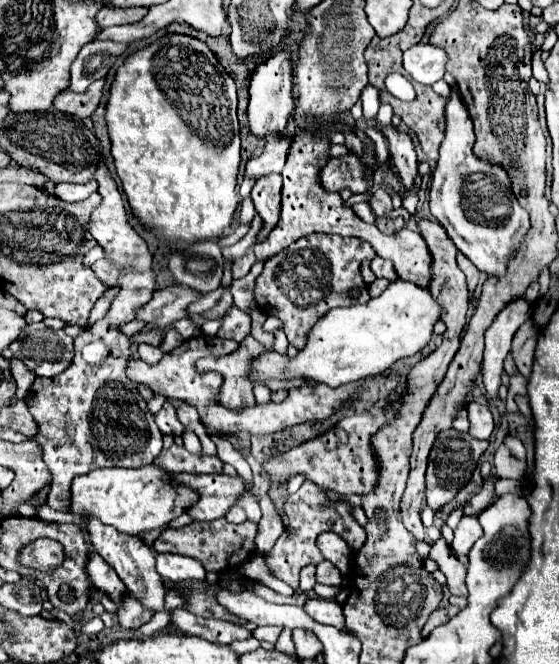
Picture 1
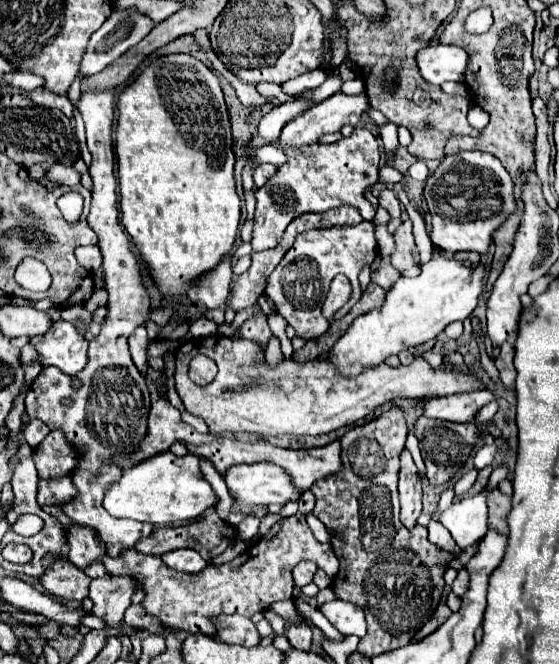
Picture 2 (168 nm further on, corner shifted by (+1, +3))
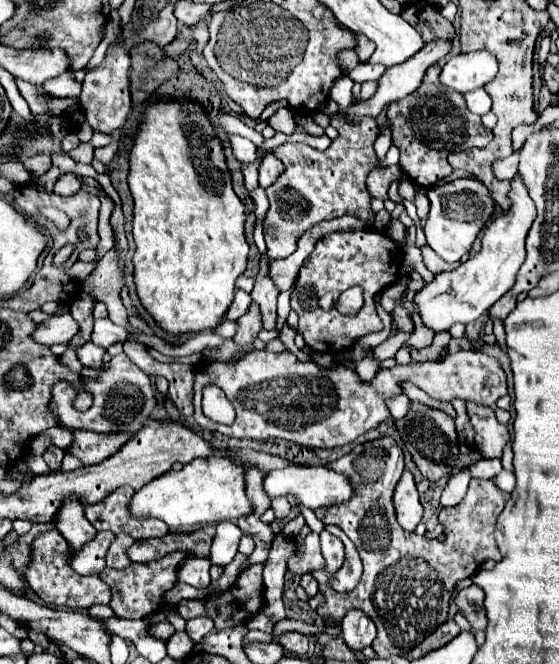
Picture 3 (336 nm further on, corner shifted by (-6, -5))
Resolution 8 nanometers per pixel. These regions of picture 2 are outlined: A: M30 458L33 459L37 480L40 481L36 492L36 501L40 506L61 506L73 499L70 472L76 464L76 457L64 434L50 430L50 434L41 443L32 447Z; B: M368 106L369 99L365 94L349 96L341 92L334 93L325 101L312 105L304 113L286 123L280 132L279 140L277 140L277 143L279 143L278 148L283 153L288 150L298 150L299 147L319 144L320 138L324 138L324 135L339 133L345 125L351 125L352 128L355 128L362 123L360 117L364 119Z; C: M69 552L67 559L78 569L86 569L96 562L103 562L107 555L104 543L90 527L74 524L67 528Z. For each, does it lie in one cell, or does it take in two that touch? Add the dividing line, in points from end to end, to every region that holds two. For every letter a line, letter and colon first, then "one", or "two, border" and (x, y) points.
A: two, border (69, 476), (63, 476), (53, 481), (40, 481)
B: one
C: one

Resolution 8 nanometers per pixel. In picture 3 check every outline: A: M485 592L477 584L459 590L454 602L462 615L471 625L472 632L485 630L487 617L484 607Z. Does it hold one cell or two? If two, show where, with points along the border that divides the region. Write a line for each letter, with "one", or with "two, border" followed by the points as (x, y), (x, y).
A: one

